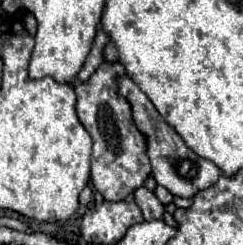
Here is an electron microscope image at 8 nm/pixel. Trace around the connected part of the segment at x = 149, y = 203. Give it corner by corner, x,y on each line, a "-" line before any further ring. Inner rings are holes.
138,187
134,189
134,201
136,205
140,207
142,215
146,221
152,221
152,219
162,219
162,213
164,213
164,205
158,201
158,197
148,191
146,187

